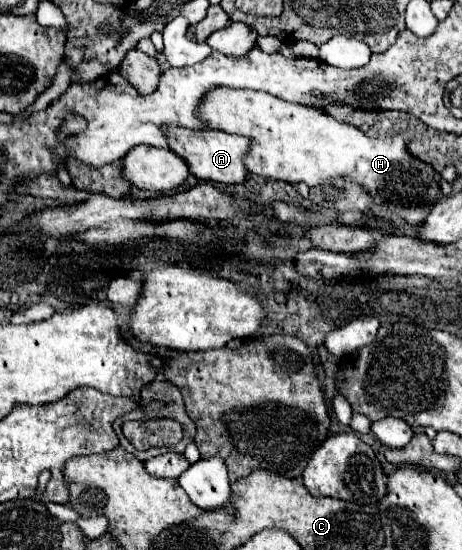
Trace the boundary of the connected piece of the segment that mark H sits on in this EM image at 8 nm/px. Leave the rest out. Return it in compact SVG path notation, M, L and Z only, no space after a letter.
M217 88L215 92L209 92L199 108L201 120L205 120L211 128L231 132L231 134L243 134L251 138L251 152L245 158L245 164L249 172L267 176L273 180L283 180L289 184L307 184L311 188L317 188L325 182L333 182L337 178L351 180L359 184L367 194L383 198L389 206L431 206L441 198L441 188L437 180L435 168L431 164L415 158L405 142L405 136L383 136L383 138L369 138L359 128L339 122L333 116L325 116L325 112L305 108L299 104L291 104L285 100L279 100L267 92L257 90L231 90L231 88Z

